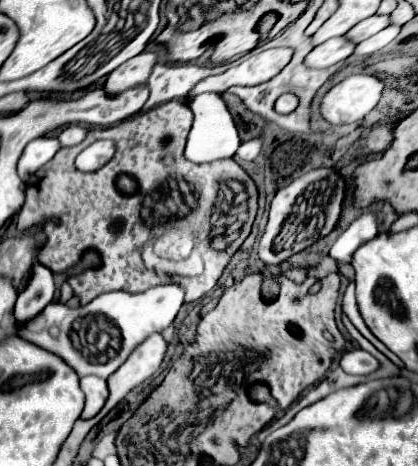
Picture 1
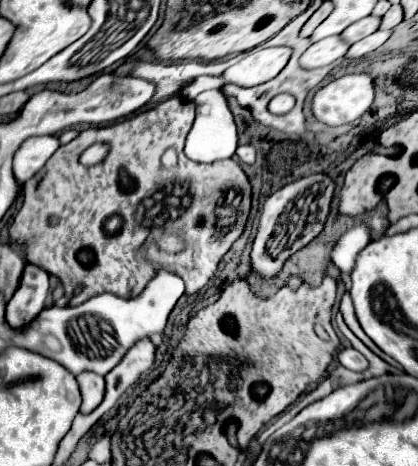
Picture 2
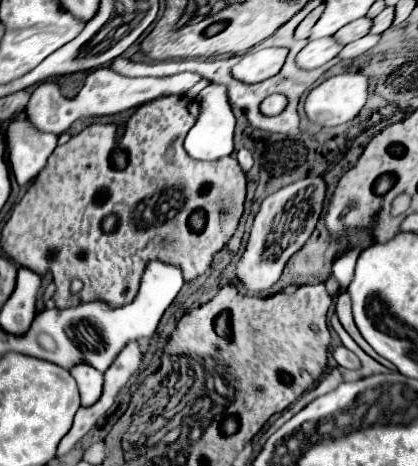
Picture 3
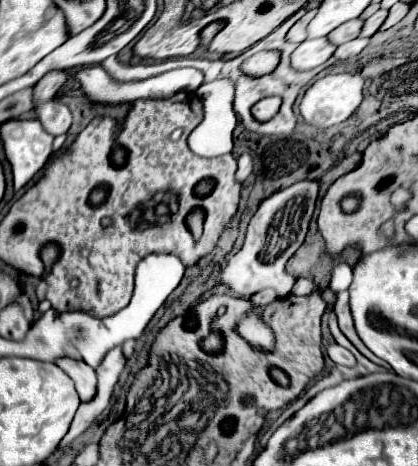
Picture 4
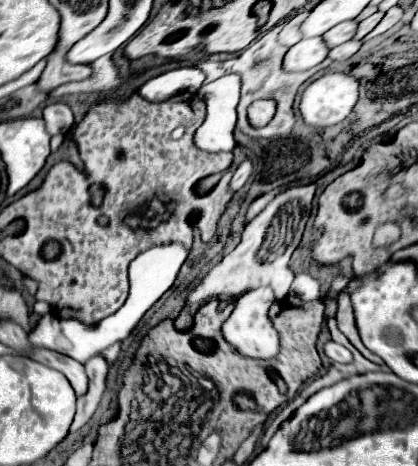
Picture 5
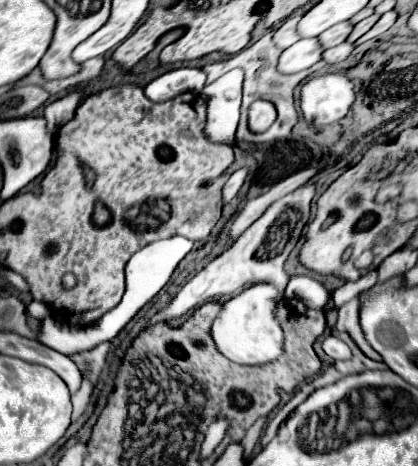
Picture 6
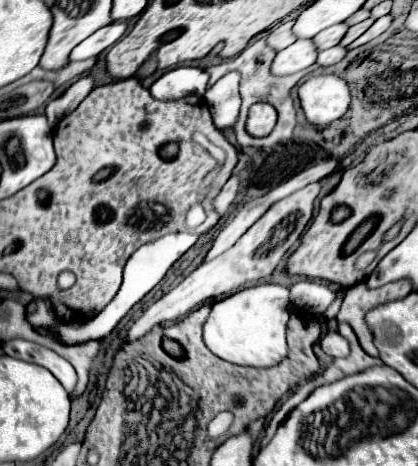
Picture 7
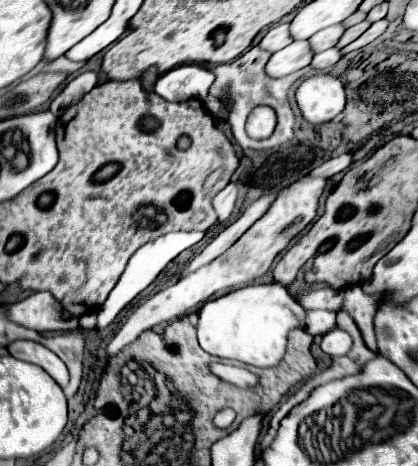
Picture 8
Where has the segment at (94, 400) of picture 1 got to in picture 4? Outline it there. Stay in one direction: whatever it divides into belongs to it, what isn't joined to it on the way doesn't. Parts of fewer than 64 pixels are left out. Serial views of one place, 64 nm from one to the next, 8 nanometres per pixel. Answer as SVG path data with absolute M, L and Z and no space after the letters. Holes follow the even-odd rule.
M66 358L66 360L58 360L56 362L76 384L76 390L78 390L78 396L82 402L88 402L90 398L96 396L96 370L90 368L86 362L82 360L72 360L72 358Z

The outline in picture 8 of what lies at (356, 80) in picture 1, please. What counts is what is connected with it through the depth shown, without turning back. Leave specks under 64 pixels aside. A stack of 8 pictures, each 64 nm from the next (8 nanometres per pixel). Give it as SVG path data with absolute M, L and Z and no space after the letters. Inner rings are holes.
M332 74L310 76L298 86L296 102L310 124L330 122L346 106L344 84Z

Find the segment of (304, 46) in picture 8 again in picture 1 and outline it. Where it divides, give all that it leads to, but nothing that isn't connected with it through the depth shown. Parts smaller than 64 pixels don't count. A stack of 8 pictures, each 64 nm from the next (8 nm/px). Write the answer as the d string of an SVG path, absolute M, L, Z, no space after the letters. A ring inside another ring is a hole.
M332 38L326 40L324 44L316 46L308 56L306 56L306 66L310 68L330 68L348 56L352 56L356 50L356 44L350 42L348 38Z

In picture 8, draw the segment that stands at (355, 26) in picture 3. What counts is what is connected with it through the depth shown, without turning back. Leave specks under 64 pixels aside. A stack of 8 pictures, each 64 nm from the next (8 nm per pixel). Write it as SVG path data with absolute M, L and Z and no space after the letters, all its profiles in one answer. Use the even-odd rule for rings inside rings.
M338 24L338 26L330 26L330 28L326 28L326 30L316 32L316 34L310 38L312 50L314 50L314 52L322 52L322 50L328 50L328 48L336 46L338 40L340 40L340 36L344 34L344 30L346 30L346 28L344 28L342 24Z

